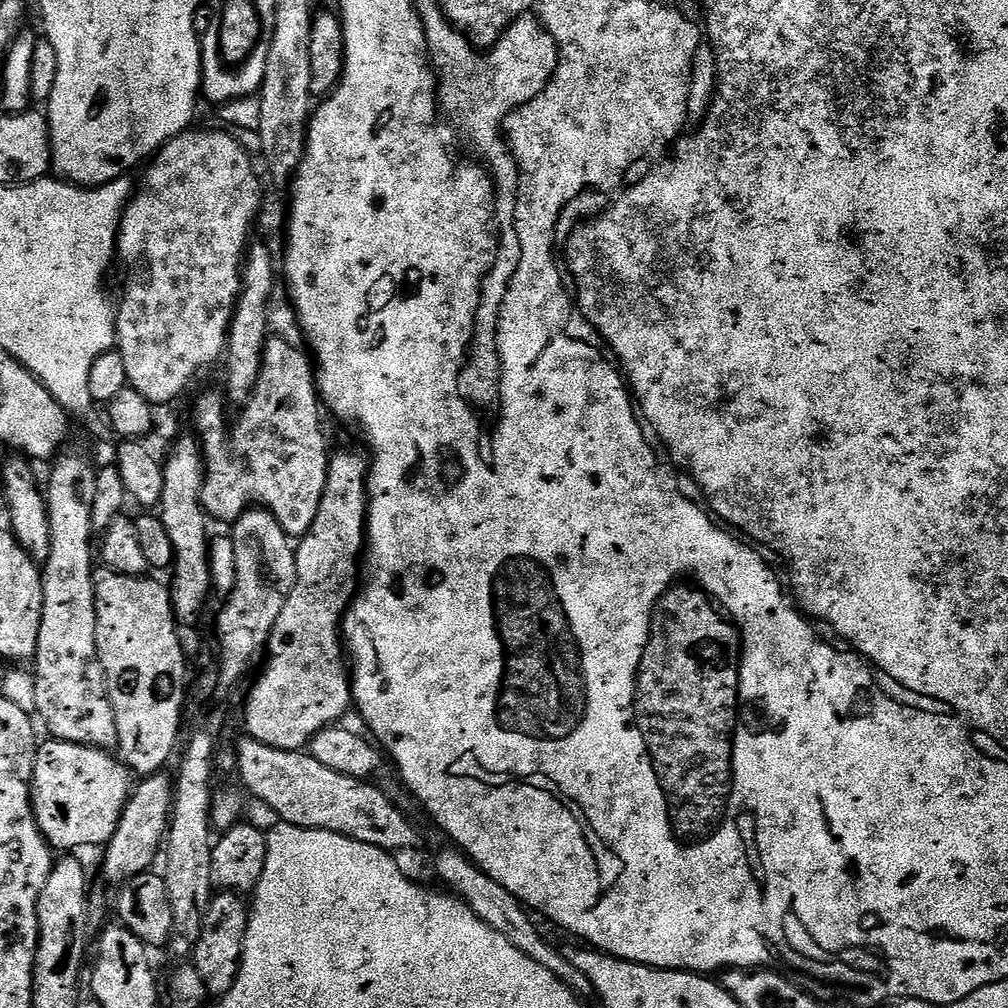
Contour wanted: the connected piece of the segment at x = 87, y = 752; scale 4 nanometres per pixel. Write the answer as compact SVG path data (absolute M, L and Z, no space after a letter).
M55 738L41 743L36 750L36 761L32 771L32 813L36 825L49 848L72 854L75 848L92 848L95 844L106 846L114 838L114 830L122 818L122 810L130 795L130 773L123 763L110 752L91 744L75 744Z

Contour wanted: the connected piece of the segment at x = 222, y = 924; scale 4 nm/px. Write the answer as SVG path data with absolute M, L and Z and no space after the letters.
M220 892L213 895L212 902L200 925L200 935L194 941L190 952L190 963L204 983L209 997L225 996L234 986L240 969L240 955L244 953L244 935L248 929L249 909L240 905L241 897L234 892Z

